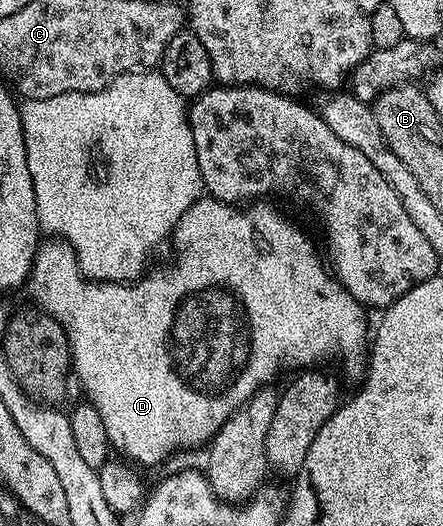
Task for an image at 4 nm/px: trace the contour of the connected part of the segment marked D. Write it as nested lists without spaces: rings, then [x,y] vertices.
[[[204,195],[195,201],[185,215],[177,223],[173,234],[175,241],[175,265],[167,265],[164,269],[152,268],[143,274],[138,281],[93,281],[84,277],[75,258],[75,250],[67,241],[47,239],[39,245],[35,252],[30,277],[25,282],[25,289],[31,292],[36,306],[45,309],[47,314],[67,332],[67,343],[71,346],[71,363],[74,376],[79,376],[83,389],[87,392],[86,400],[97,407],[97,415],[101,415],[103,434],[106,435],[112,450],[120,449],[122,456],[136,466],[159,465],[171,449],[191,449],[194,445],[206,446],[222,425],[234,415],[258,392],[270,386],[271,380],[282,369],[303,371],[308,367],[318,366],[318,361],[327,361],[330,357],[340,357],[347,369],[362,370],[365,358],[369,353],[369,325],[364,306],[349,295],[349,291],[338,281],[335,274],[325,264],[324,258],[315,250],[315,245],[294,225],[286,221],[267,203],[251,203],[239,208],[226,205],[224,201],[216,201],[210,195]]]

